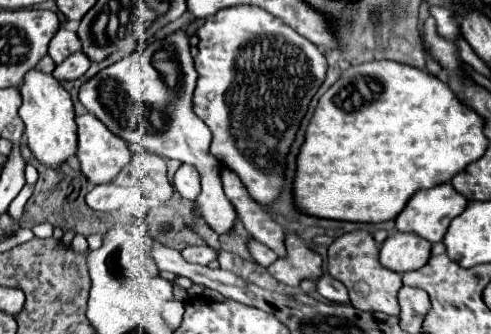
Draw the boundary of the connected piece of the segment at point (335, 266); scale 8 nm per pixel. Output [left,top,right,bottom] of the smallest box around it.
[327,231,401,315]

